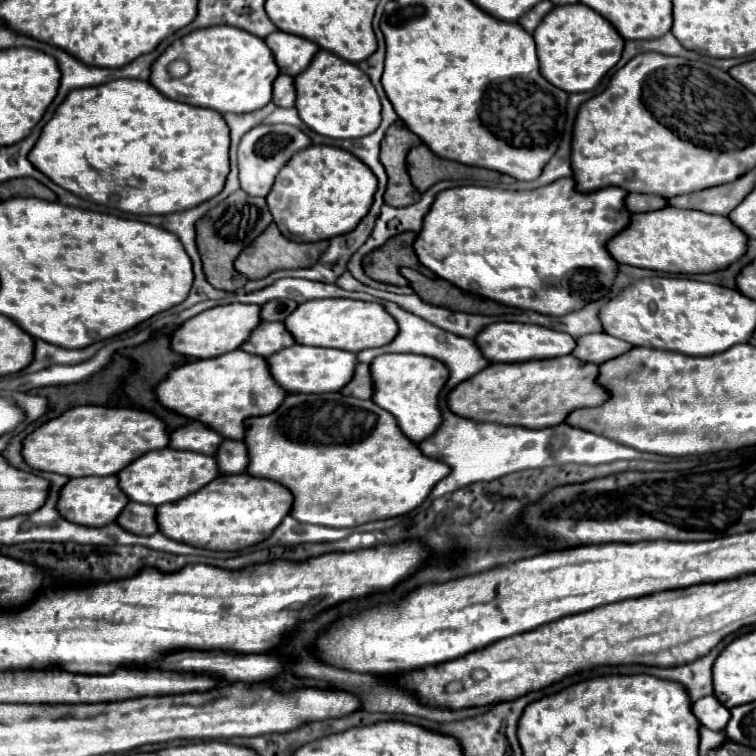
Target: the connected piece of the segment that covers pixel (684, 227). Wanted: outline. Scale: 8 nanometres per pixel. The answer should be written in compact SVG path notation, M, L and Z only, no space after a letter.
M662 208L632 214L630 226L608 242L608 252L618 264L650 268L668 274L702 274L728 268L748 248L748 236L730 218L698 210Z

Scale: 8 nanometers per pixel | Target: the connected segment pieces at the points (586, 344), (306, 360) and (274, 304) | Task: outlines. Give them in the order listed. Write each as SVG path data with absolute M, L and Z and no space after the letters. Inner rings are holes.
M606 332L600 334L586 334L578 338L578 348L572 352L576 358L584 362L594 362L594 364L604 364L606 360L618 358L626 354L632 346L628 342L622 342L620 338L614 338Z
M294 344L276 352L268 358L272 376L284 386L286 392L302 392L302 394L326 394L326 392L340 392L354 376L358 358L354 352L334 350L334 348L314 348Z
M270 300L270 302L266 302L266 304L262 306L260 316L262 316L262 320L286 320L286 316L288 316L296 306L298 306L298 304L292 302L292 300L284 300L284 302L280 302L280 300Z

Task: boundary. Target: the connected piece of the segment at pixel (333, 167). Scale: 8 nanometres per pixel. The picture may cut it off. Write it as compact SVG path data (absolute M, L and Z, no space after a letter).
M310 146L282 168L266 202L284 236L296 242L318 242L354 230L368 214L376 188L374 172L350 152L334 146Z

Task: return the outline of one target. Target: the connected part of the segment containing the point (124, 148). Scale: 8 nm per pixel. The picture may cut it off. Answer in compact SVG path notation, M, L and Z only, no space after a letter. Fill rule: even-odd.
M112 80L112 82L100 84L100 86L72 90L66 96L66 100L58 106L58 110L54 112L50 122L42 128L42 134L40 134L38 142L34 144L34 148L30 152L30 162L40 172L44 172L52 182L56 182L58 186L66 188L72 194L78 194L84 200L92 200L92 202L98 202L98 204L108 204L112 194L128 196L134 190L134 186L138 186L138 188L154 186L156 192L160 192L160 212L156 212L156 214L170 214L170 212L190 210L192 206L198 206L198 204L202 204L202 202L206 202L206 200L210 200L210 198L214 198L216 194L222 192L226 176L230 172L228 152L230 152L230 130L228 130L228 126L226 126L226 122L224 122L220 112L208 110L208 108L198 108L198 106L188 106L188 104L170 100L164 94L160 94L150 82L142 82L142 80Z

